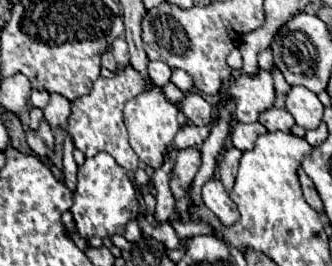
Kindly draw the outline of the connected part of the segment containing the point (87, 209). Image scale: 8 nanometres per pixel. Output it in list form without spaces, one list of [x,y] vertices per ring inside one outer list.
[[[99,152],[93,158],[85,158],[83,166],[79,166],[77,188],[73,192],[73,204],[69,212],[73,214],[77,232],[85,240],[111,238],[113,234],[125,232],[127,222],[137,216],[137,194],[127,172],[113,160],[113,156]]]

